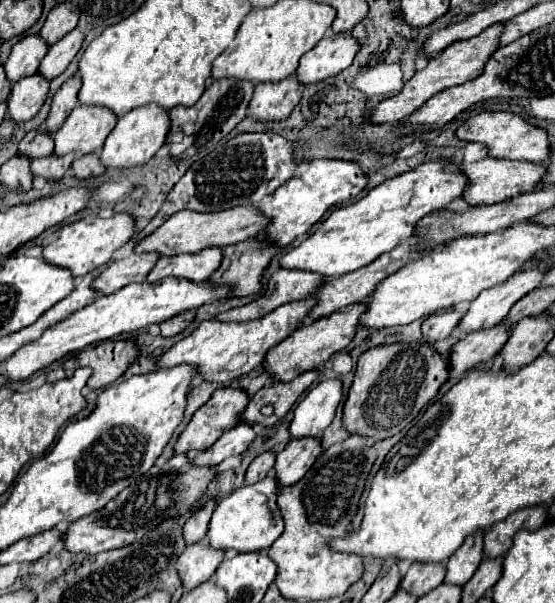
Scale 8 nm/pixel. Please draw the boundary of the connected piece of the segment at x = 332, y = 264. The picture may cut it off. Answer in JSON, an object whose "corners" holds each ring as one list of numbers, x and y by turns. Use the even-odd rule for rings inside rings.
{"corners":[[427,161,417,169,371,189,355,203,335,209,321,227,309,235,299,247,291,249,279,259,281,269,311,271,321,277,339,277,359,267,369,265,381,253,395,249,401,241,407,241,415,233,415,223,437,209,447,209,467,185,463,173,457,167,449,167,443,161]]}

